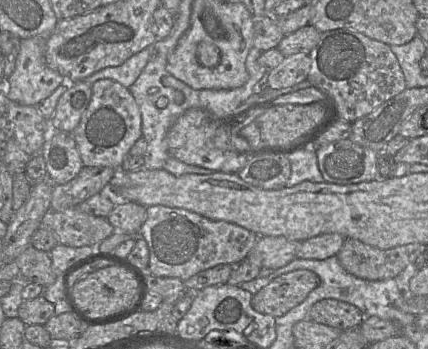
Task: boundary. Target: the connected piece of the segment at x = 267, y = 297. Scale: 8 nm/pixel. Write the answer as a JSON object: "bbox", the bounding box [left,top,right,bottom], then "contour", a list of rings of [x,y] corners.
{"bbox":[252,270,320,318],"contour":[[[310,270],[282,274],[253,295],[252,307],[275,318],[283,316],[301,304],[319,284],[320,278]]]}

